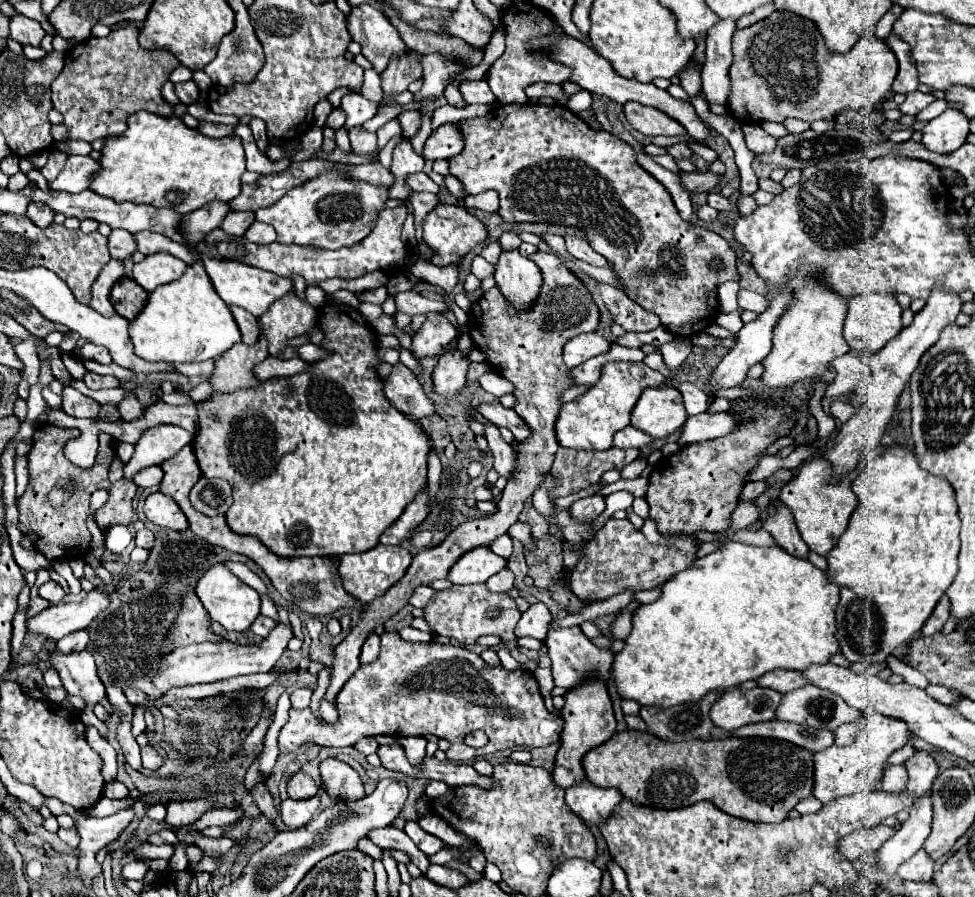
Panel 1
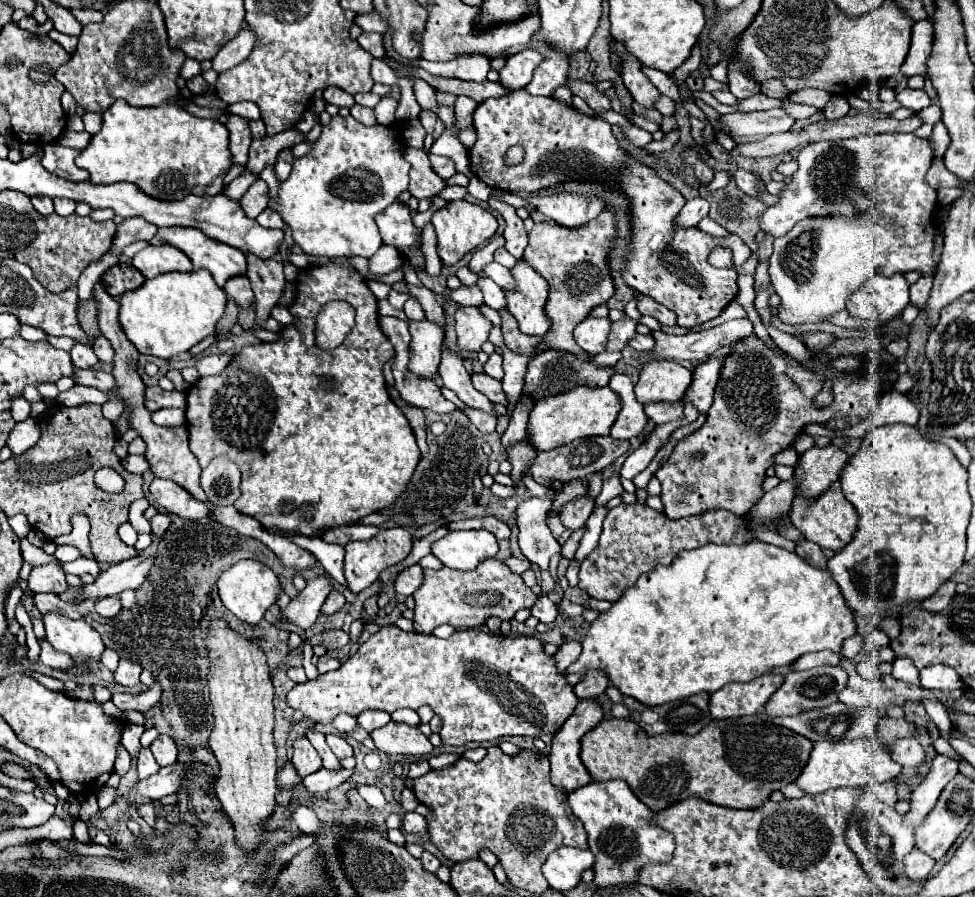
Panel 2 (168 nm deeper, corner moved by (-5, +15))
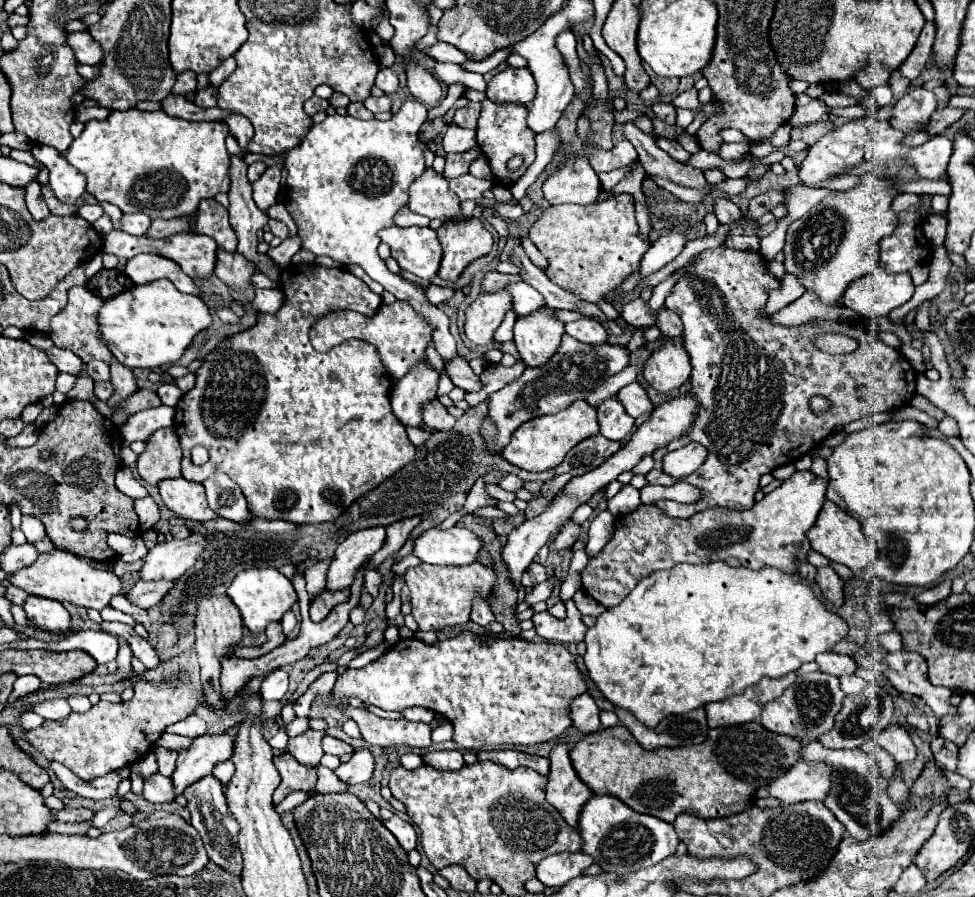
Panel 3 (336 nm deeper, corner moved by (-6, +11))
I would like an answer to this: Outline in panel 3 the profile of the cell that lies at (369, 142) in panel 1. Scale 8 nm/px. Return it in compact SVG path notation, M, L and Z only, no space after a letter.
M350 103L348 105L348 115L356 117L356 119L364 119L364 121L368 121L368 119L374 117L374 113L370 113L362 103Z

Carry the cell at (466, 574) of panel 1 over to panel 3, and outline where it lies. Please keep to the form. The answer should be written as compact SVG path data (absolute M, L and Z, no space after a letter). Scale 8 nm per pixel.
M450 527L446 531L428 529L414 543L414 555L430 565L448 565L448 567L470 565L470 563L478 561L480 551L482 551L482 539L464 527Z

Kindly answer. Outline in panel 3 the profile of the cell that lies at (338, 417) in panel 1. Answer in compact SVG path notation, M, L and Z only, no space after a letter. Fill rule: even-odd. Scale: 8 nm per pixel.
M290 265L282 271L280 285L284 291L284 305L274 315L258 313L258 323L254 327L222 341L212 353L208 353L204 357L204 365L196 371L194 389L184 393L182 399L178 401L174 429L180 437L180 445L184 451L182 477L188 481L200 483L200 481L204 481L204 475L210 475L214 469L228 473L240 485L240 489L248 501L248 511L252 513L252 517L282 519L282 521L290 521L290 523L298 523L298 525L300 523L336 521L352 507L352 503L356 503L360 497L364 497L364 493L370 493L370 489L376 489L376 485L380 485L384 479L392 477L392 473L396 473L396 469L402 469L404 465L408 465L408 461L412 461L412 457L416 455L416 447L410 443L410 439L406 435L406 427L400 421L396 421L396 417L392 417L392 409L390 409L392 381L390 381L390 375L382 367L382 361L380 361L380 355L376 353L376 347L366 343L366 341L360 341L360 339L350 339L350 341L336 345L328 353L318 353L310 345L308 331L314 325L316 315L324 315L326 311L332 311L332 309L352 309L352 311L358 311L362 315L374 315L378 311L378 307L382 305L382 297L372 293L368 289L368 285L364 281L360 281L358 277L354 277L350 271L330 269L330 267L320 267L320 265ZM194 445L202 445L208 449L208 453L210 453L208 463L200 465L200 467L192 463L190 451Z

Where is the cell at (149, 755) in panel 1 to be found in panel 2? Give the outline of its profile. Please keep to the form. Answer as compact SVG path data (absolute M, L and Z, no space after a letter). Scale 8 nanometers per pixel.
M161 735L159 739L153 741L151 745L151 751L153 751L153 757L157 759L157 763L161 767L165 765L173 765L177 761L177 747L175 747L175 741L167 735Z

